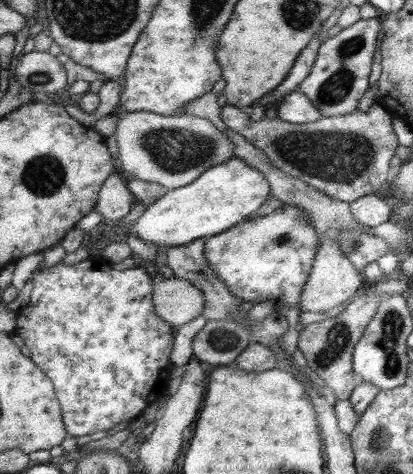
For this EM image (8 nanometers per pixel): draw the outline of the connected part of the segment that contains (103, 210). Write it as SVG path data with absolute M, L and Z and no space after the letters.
M116 170L102 184L95 209L103 219L121 220L130 212L135 201L127 187L126 177Z

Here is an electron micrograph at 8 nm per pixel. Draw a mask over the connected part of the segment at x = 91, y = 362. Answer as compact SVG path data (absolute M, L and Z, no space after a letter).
M81 259L74 266L66 266L65 263L57 263L52 268L41 267L40 270L34 272L31 276L32 294L30 303L23 306L16 312L16 329L17 336L22 337L24 344L30 348L30 358L34 364L38 364L38 368L52 380L54 384L54 392L59 401L61 411L63 412L63 424L68 434L72 436L86 436L94 434L100 430L108 431L115 424L120 422L130 422L142 415L144 410L157 401L158 398L167 395L171 388L171 372L173 365L171 364L170 354L173 350L175 337L172 335L173 326L166 322L162 317L155 314L152 305L152 272L145 264L139 263L140 266L129 268L128 271L122 271L120 268L110 266L106 260L88 260Z

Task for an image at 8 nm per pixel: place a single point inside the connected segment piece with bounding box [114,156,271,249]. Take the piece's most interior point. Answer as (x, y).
(222, 196)

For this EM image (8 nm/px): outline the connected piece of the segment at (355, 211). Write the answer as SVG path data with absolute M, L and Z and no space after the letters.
M369 194L350 203L350 212L363 226L378 226L392 220L392 207L382 195Z

